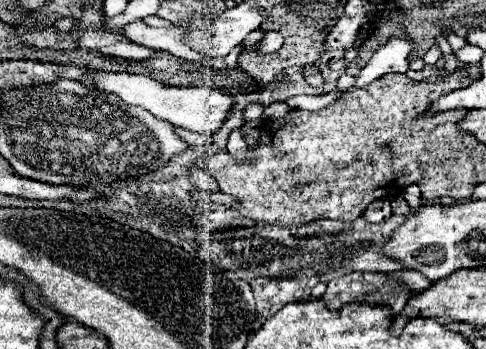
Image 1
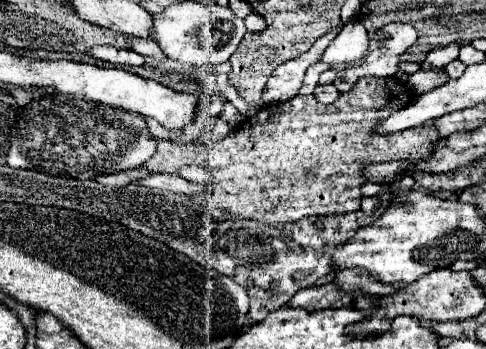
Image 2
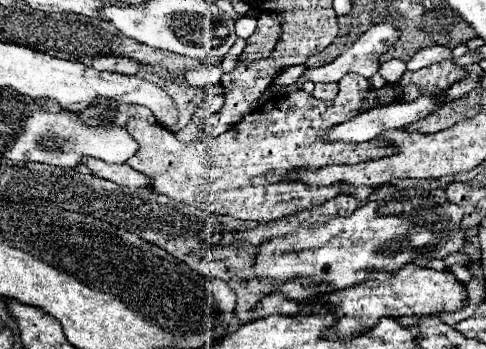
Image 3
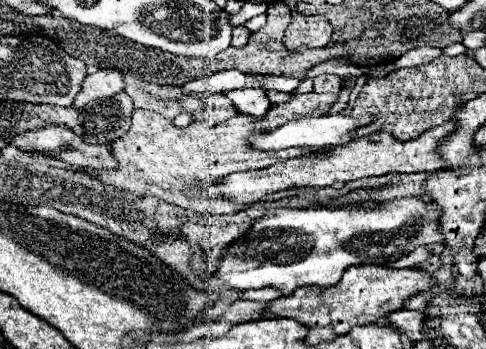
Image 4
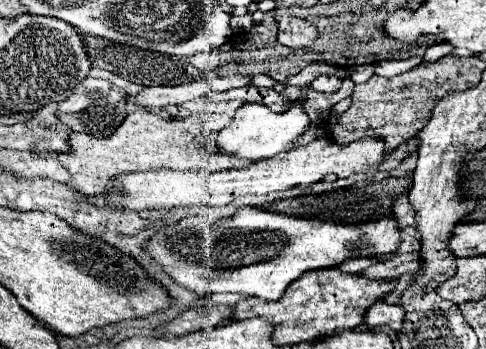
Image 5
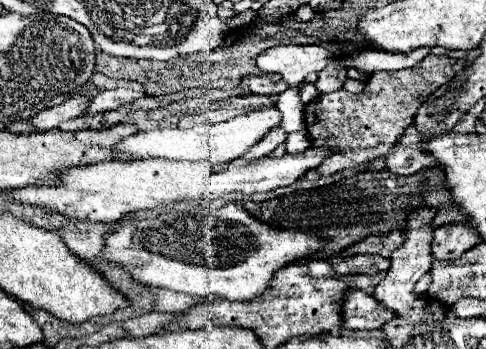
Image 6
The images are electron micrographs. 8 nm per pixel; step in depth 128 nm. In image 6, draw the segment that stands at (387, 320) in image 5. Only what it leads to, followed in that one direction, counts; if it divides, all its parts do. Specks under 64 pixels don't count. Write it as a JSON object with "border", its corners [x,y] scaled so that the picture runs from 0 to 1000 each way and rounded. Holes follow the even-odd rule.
{"border":[[[716,831],[704,860],[704,934],[724,946],[770,946],[782,940],[807,894],[774,871],[774,860],[745,831]]]}

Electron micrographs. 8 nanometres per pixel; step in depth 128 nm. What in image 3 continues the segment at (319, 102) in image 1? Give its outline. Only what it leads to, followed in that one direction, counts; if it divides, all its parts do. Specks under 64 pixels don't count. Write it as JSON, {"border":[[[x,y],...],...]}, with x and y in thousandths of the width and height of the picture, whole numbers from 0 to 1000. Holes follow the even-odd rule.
{"border":[[[778,69],[761,80],[749,109],[737,109],[724,132],[716,132],[691,172],[679,183],[634,195],[609,241],[630,235],[695,235],[708,212],[733,206],[749,223],[761,223],[778,206],[778,166],[790,155],[819,109],[819,92],[798,69]]]}

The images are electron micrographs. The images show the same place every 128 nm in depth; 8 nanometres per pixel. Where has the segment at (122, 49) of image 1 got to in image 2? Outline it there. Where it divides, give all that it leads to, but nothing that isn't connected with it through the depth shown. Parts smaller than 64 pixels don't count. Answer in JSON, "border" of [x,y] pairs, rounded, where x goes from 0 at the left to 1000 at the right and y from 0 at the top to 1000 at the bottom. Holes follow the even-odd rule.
{"border":[[[198,132],[189,138],[189,160],[210,178],[226,178],[239,189],[292,189],[296,160],[276,143],[251,143],[239,132]]]}

